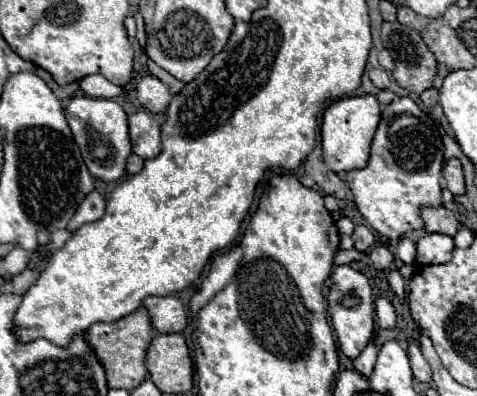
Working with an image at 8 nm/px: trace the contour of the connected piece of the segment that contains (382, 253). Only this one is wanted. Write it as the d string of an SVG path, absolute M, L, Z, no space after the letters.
M378 245L378 247L372 249L370 259L372 259L372 263L374 263L376 269L388 269L388 267L392 265L392 259L394 259L394 257L392 257L392 253L390 253L386 247Z

